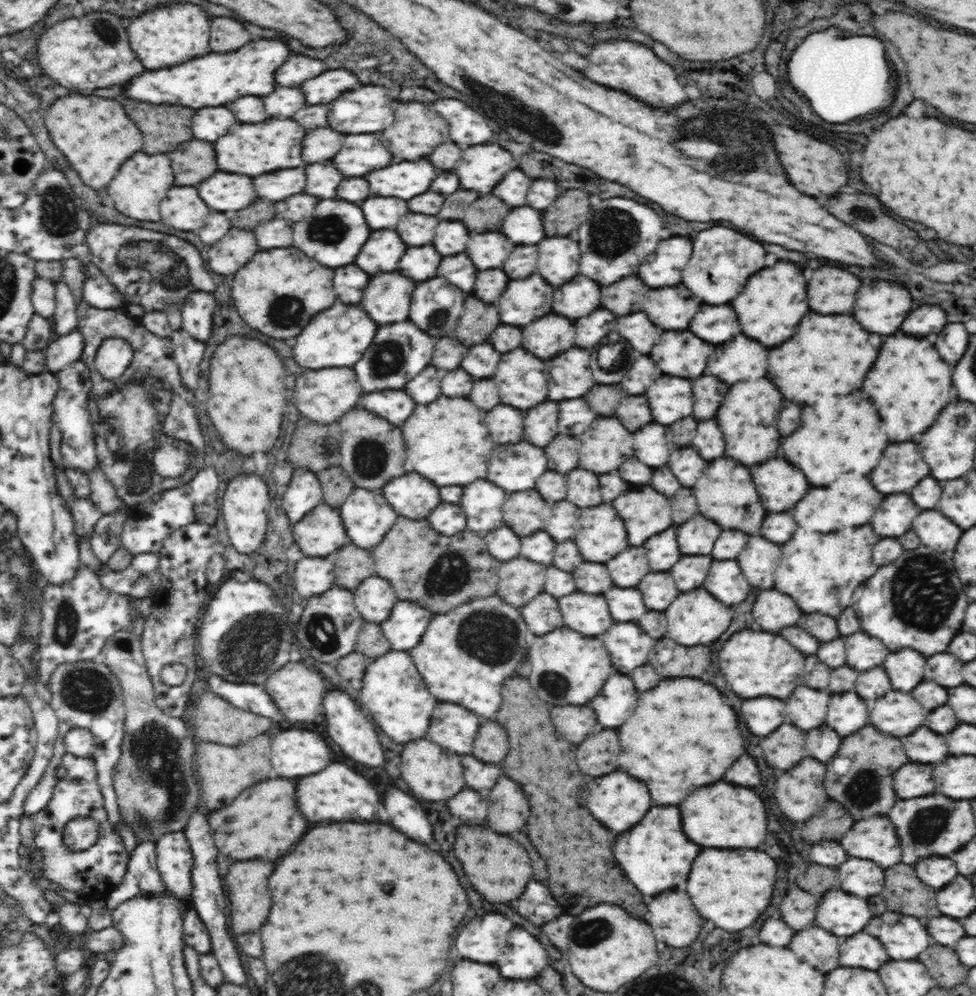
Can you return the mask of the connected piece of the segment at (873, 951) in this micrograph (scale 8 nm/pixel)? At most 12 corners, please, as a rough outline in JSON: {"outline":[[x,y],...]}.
{"outline":[[866,932],[840,944],[840,966],[878,970],[888,956]]}

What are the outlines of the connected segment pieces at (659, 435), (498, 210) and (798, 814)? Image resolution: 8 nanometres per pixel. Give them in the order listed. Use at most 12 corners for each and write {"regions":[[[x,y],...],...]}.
{"regions":[[[646,424],[634,434],[636,458],[650,468],[666,464],[668,426]],[[496,196],[464,208],[474,232],[500,230],[510,208]],[[806,758],[774,784],[778,808],[794,822],[828,802],[824,764]]]}

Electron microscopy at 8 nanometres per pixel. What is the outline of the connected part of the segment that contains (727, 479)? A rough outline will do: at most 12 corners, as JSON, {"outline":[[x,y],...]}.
{"outline":[[710,462],[696,482],[700,512],[756,534],[766,516],[748,468]]}

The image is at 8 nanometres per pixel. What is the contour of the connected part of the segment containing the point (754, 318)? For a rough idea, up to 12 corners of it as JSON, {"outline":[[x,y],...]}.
{"outline":[[802,270],[756,272],[732,300],[744,336],[780,346],[810,310]]}

